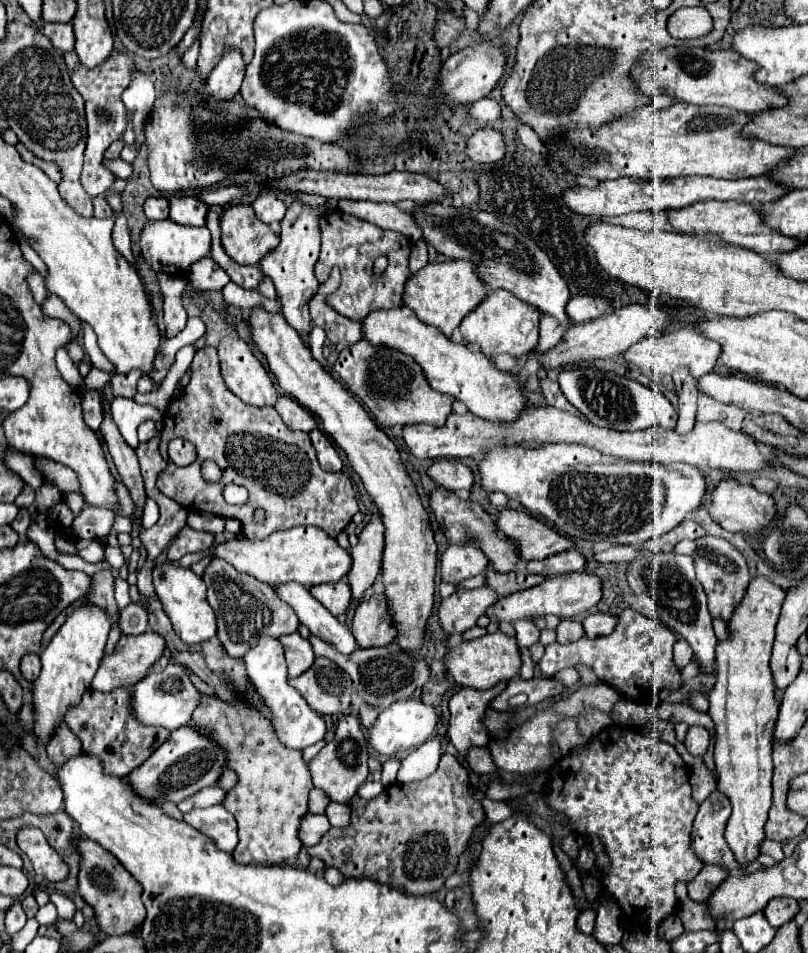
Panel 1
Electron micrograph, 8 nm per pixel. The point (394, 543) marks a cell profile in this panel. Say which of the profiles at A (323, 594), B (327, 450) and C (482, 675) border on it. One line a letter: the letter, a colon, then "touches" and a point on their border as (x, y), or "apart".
A: apart
B: touches (332, 442)
C: apart

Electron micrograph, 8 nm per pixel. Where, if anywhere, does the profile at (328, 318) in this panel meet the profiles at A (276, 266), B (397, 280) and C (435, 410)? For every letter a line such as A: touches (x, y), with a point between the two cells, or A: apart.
A: touches (308, 305)
B: touches (334, 292)
C: touches (353, 343)

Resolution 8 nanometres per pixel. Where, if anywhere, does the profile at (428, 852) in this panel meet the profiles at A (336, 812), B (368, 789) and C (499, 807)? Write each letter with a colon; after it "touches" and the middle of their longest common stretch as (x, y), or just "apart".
A: touches (349, 816)
B: touches (372, 798)
C: touches (484, 810)

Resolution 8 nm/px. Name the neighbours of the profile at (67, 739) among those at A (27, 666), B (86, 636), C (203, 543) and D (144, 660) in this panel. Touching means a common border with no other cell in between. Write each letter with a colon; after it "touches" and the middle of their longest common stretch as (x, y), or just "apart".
A: apart
B: touches (54, 732)
C: apart
D: apart

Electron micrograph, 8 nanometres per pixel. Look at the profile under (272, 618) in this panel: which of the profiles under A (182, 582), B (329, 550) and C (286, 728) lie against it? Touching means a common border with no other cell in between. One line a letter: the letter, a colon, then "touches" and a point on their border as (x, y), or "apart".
A: touches (210, 604)
B: touches (243, 572)
C: touches (258, 640)

